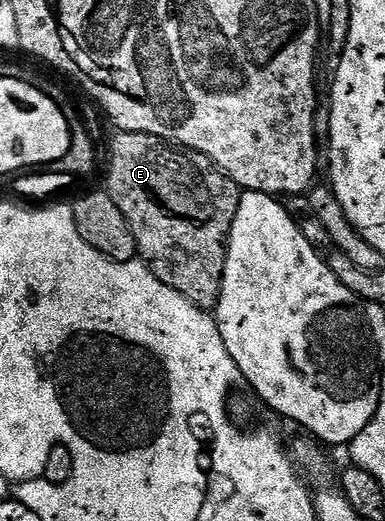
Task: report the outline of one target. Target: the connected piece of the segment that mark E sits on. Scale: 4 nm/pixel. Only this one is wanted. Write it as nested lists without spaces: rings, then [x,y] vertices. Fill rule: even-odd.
[[[149,133],[115,134],[112,141],[112,166],[108,169],[108,185],[120,209],[128,216],[128,221],[136,230],[138,245],[152,256],[151,264],[160,280],[167,281],[178,293],[196,302],[208,311],[219,305],[224,291],[224,265],[228,262],[228,237],[232,234],[232,224],[238,215],[240,199],[224,199],[226,189],[236,186],[236,182],[215,165],[211,157],[193,149],[183,148],[163,137]]]

